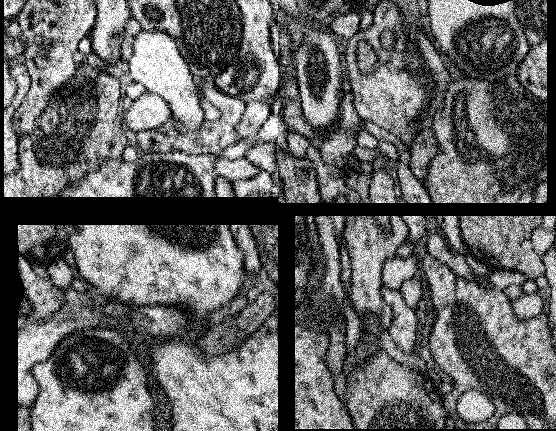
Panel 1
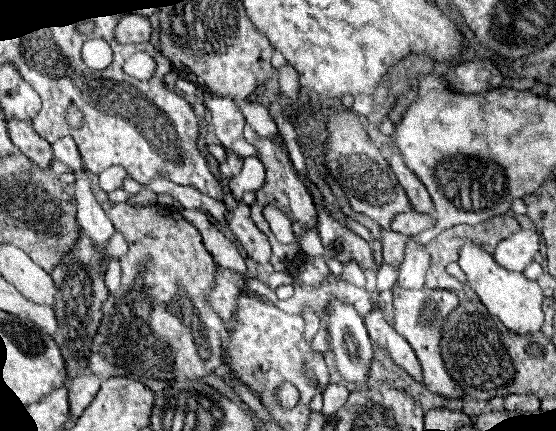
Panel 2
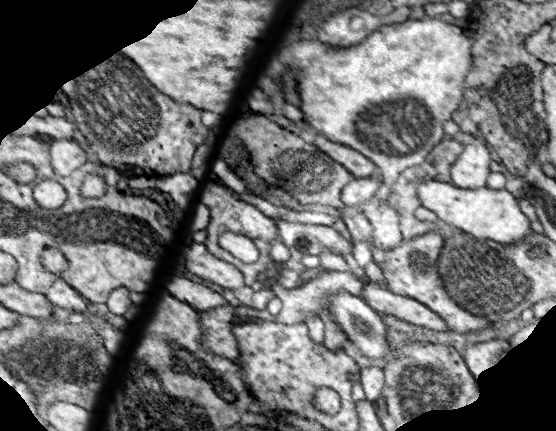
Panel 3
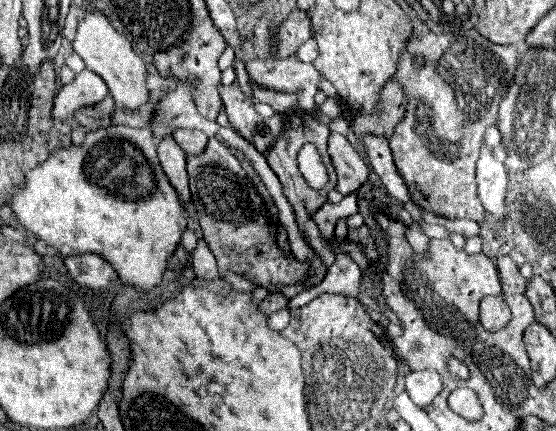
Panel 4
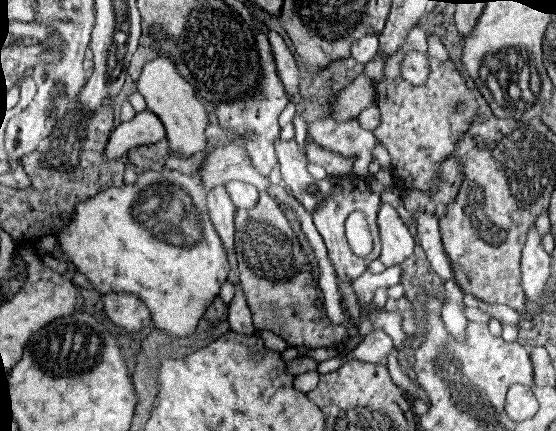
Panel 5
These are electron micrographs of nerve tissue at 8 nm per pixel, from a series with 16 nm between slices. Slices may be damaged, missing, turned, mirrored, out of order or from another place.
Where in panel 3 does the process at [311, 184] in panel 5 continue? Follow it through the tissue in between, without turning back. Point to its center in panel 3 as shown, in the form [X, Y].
[301, 239]

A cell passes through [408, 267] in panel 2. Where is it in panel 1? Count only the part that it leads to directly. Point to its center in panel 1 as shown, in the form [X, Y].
[256, 116]

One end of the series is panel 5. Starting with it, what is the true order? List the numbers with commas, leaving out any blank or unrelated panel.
5, 4, 3, 2, 1

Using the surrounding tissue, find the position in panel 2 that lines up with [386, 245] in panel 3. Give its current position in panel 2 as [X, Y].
[408, 282]

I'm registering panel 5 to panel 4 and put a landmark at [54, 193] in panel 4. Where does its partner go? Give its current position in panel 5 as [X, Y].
[99, 228]

